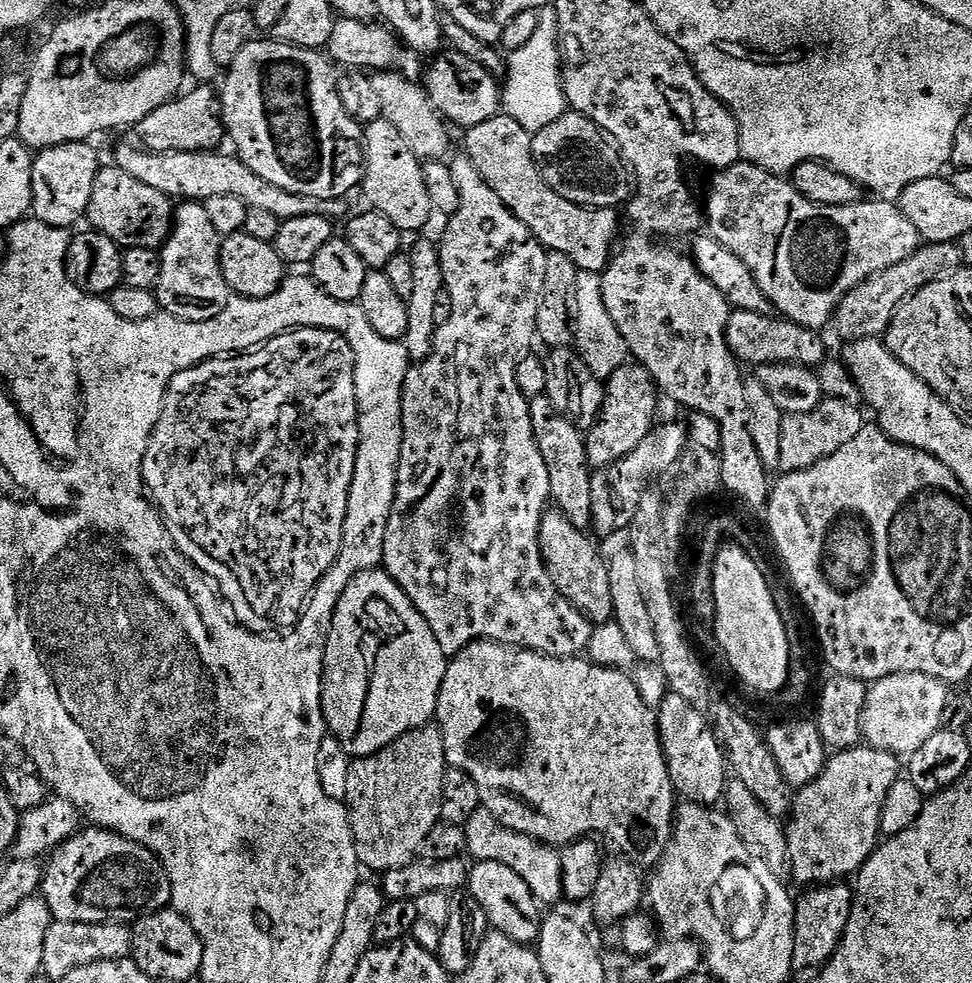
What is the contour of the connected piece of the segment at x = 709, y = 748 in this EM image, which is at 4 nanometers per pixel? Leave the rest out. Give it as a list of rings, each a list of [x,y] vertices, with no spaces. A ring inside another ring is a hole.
[[[668,694],[658,709],[660,741],[668,763],[672,786],[685,801],[705,806],[721,803],[726,792],[726,759],[715,740],[711,723],[686,698]],[[705,719],[705,721],[704,721]]]

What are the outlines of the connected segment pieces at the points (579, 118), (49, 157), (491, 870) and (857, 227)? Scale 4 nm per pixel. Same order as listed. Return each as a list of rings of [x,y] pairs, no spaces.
[[[571,110],[565,111],[562,118],[550,122],[540,132],[532,137],[532,157],[536,163],[536,169],[540,176],[566,202],[574,202],[583,208],[607,208],[615,210],[616,207],[627,205],[634,191],[634,180],[630,175],[630,169],[624,163],[624,157],[620,155],[620,149],[615,147],[606,133],[601,130],[590,118]]]
[[[81,142],[78,144],[59,144],[53,148],[41,148],[35,153],[34,159],[32,161],[32,210],[31,215],[35,219],[40,220],[46,226],[51,228],[66,228],[71,229],[72,224],[76,224],[79,220],[83,221],[85,219],[86,213],[88,211],[88,203],[90,202],[90,194],[94,190],[94,178],[100,172],[102,167],[102,161],[96,157],[96,152],[92,149],[93,145],[88,142]]]
[[[481,860],[471,865],[468,873],[466,891],[471,894],[486,912],[489,925],[495,931],[501,932],[518,944],[532,946],[540,939],[540,926],[542,923],[542,908],[536,895],[510,870],[510,866],[499,864],[493,860]]]
[[[741,162],[717,171],[713,176],[716,177],[713,178],[712,185],[708,188],[708,204],[706,200],[707,231],[718,242],[722,242],[722,246],[726,246],[726,250],[738,254],[738,258],[745,263],[750,274],[756,279],[758,286],[762,290],[762,294],[768,299],[769,305],[783,319],[792,320],[795,324],[800,324],[804,328],[813,330],[827,328],[833,314],[836,312],[836,307],[842,302],[842,298],[846,298],[852,290],[857,288],[858,285],[867,282],[871,276],[876,276],[879,272],[890,270],[890,266],[898,266],[898,262],[910,258],[916,252],[916,249],[921,247],[922,241],[920,235],[916,233],[914,226],[910,226],[910,222],[900,213],[900,209],[895,203],[875,198],[864,198],[861,199],[859,204],[851,204],[850,206],[817,206],[809,200],[802,198],[787,179],[781,178],[777,173],[767,172],[766,169],[759,168],[756,164],[747,162]]]

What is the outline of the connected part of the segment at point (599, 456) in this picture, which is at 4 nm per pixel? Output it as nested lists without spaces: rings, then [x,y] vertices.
[[[629,362],[606,381],[604,405],[596,424],[586,434],[586,454],[588,466],[593,470],[608,469],[626,458],[638,446],[642,446],[642,438],[651,434],[657,427],[656,396],[658,389],[646,369],[635,362]]]

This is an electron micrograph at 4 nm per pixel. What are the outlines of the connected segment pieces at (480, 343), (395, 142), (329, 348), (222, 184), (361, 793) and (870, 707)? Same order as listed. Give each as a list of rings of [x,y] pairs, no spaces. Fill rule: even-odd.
[[[467,154],[453,155],[450,167],[454,174],[454,183],[458,186],[458,210],[447,221],[448,229],[444,232],[444,241],[439,241],[440,265],[444,275],[444,292],[452,299],[452,313],[448,321],[437,327],[432,337],[432,352],[421,364],[409,367],[408,376],[404,379],[402,394],[402,450],[400,465],[396,471],[396,497],[390,514],[390,522],[386,526],[384,539],[383,571],[391,576],[394,582],[410,598],[410,602],[426,618],[430,630],[434,630],[434,638],[438,638],[438,646],[442,646],[445,657],[451,658],[460,653],[466,646],[478,640],[493,640],[495,644],[506,644],[514,648],[528,648],[532,652],[540,652],[544,656],[580,656],[591,642],[594,625],[585,618],[578,609],[566,602],[558,594],[558,590],[550,582],[546,574],[546,566],[540,553],[540,523],[552,499],[550,490],[550,470],[546,470],[546,462],[536,445],[532,419],[528,409],[529,401],[518,390],[518,362],[533,351],[532,340],[537,339],[536,319],[538,306],[544,293],[546,282],[546,262],[549,253],[530,234],[530,230],[511,210],[504,205],[502,198],[490,190],[490,186],[478,174],[474,162],[470,162]]]
[[[378,119],[373,124],[367,125],[362,132],[362,147],[364,149],[364,175],[362,177],[362,193],[369,200],[371,211],[386,214],[386,218],[390,218],[390,222],[394,222],[394,226],[398,226],[398,230],[402,234],[408,232],[420,232],[428,224],[428,219],[433,219],[434,213],[430,206],[430,198],[426,195],[426,182],[424,181],[424,164],[414,154],[414,150],[410,150],[410,146],[406,146],[402,134],[398,134],[395,126],[390,126],[390,122]]]
[[[297,328],[291,332],[284,332],[280,336],[268,341],[267,344],[247,353],[237,355],[235,358],[221,358],[218,360],[207,360],[205,364],[194,366],[190,370],[182,370],[168,383],[168,392],[164,395],[164,405],[160,411],[158,422],[152,431],[150,438],[150,446],[146,450],[146,458],[144,459],[144,486],[154,501],[159,513],[164,518],[164,525],[168,527],[168,532],[172,535],[172,540],[176,544],[176,549],[180,551],[180,555],[184,557],[187,563],[195,566],[209,581],[216,580],[215,587],[228,599],[227,607],[232,607],[231,615],[243,627],[247,628],[252,634],[269,634],[268,632],[276,632],[272,634],[288,634],[295,629],[300,623],[303,612],[305,611],[307,602],[315,591],[317,582],[330,570],[330,566],[334,566],[334,562],[340,553],[342,546],[342,534],[344,533],[344,523],[346,522],[346,506],[348,505],[348,491],[352,485],[354,478],[354,466],[356,465],[356,451],[360,445],[360,415],[358,414],[358,402],[356,401],[356,363],[354,362],[354,354],[350,350],[350,346],[346,342],[344,336],[339,336],[336,332],[327,332],[325,328]]]
[[[135,143],[120,144],[116,148],[115,167],[121,168],[130,174],[130,178],[136,178],[138,182],[142,182],[145,186],[150,186],[153,190],[166,194],[169,198],[176,202],[203,202],[215,197],[225,197],[233,195],[234,198],[242,198],[242,202],[246,202],[248,208],[265,209],[269,213],[282,221],[290,218],[302,218],[308,214],[316,214],[318,216],[327,216],[329,218],[337,218],[336,216],[347,217],[349,215],[347,203],[344,200],[315,200],[314,198],[306,198],[298,194],[290,194],[286,190],[282,190],[282,186],[273,186],[271,182],[266,182],[266,178],[258,178],[258,174],[254,174],[254,170],[250,170],[250,166],[246,166],[241,162],[240,157],[235,154],[229,156],[216,156],[220,154],[205,154],[202,152],[146,152],[141,150]]]
[[[436,726],[416,728],[413,732],[402,734],[372,756],[353,759],[350,782],[346,782],[346,807],[348,820],[352,823],[356,853],[367,871],[369,868],[372,872],[383,874],[417,863],[422,842],[426,842],[426,834],[430,834],[430,830],[434,830],[434,826],[441,823],[445,771],[444,739]]]
[[[898,674],[875,681],[864,703],[863,739],[867,747],[891,752],[904,758],[916,752],[922,742],[939,732],[942,714],[950,703],[949,685],[926,674]]]

